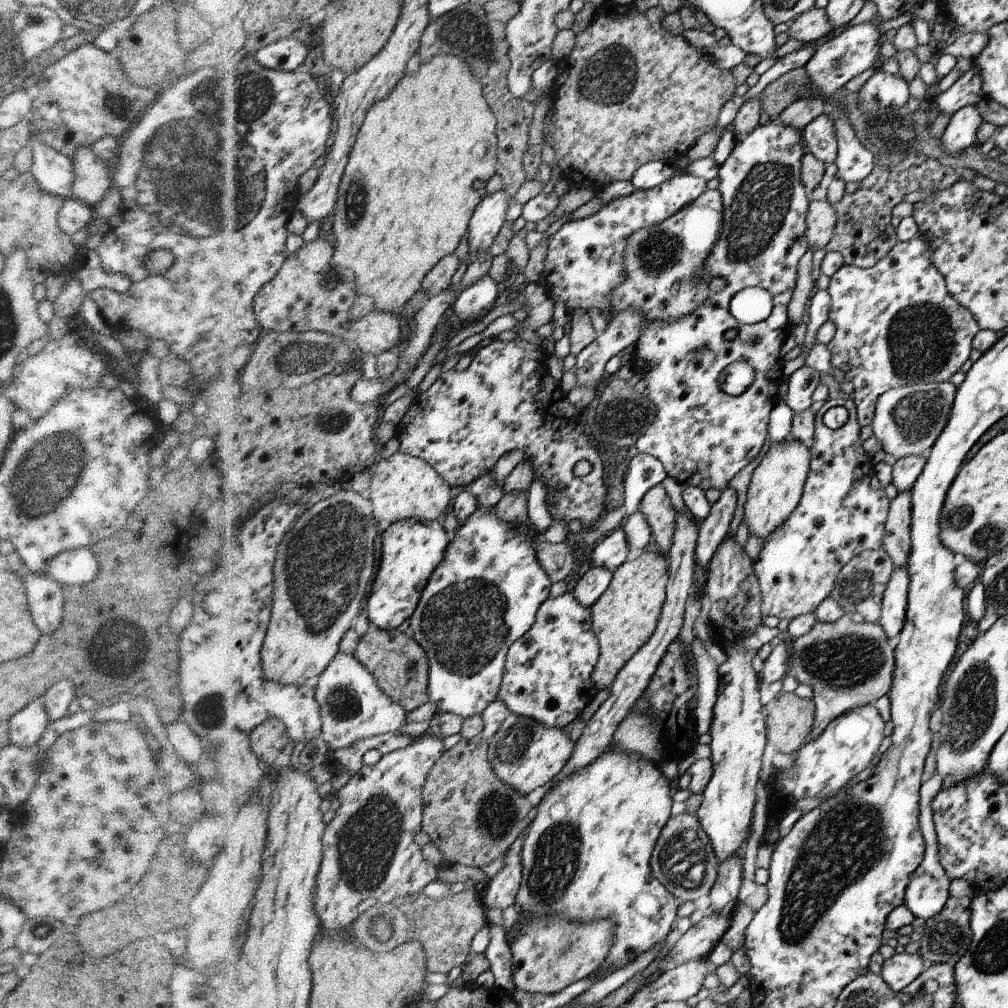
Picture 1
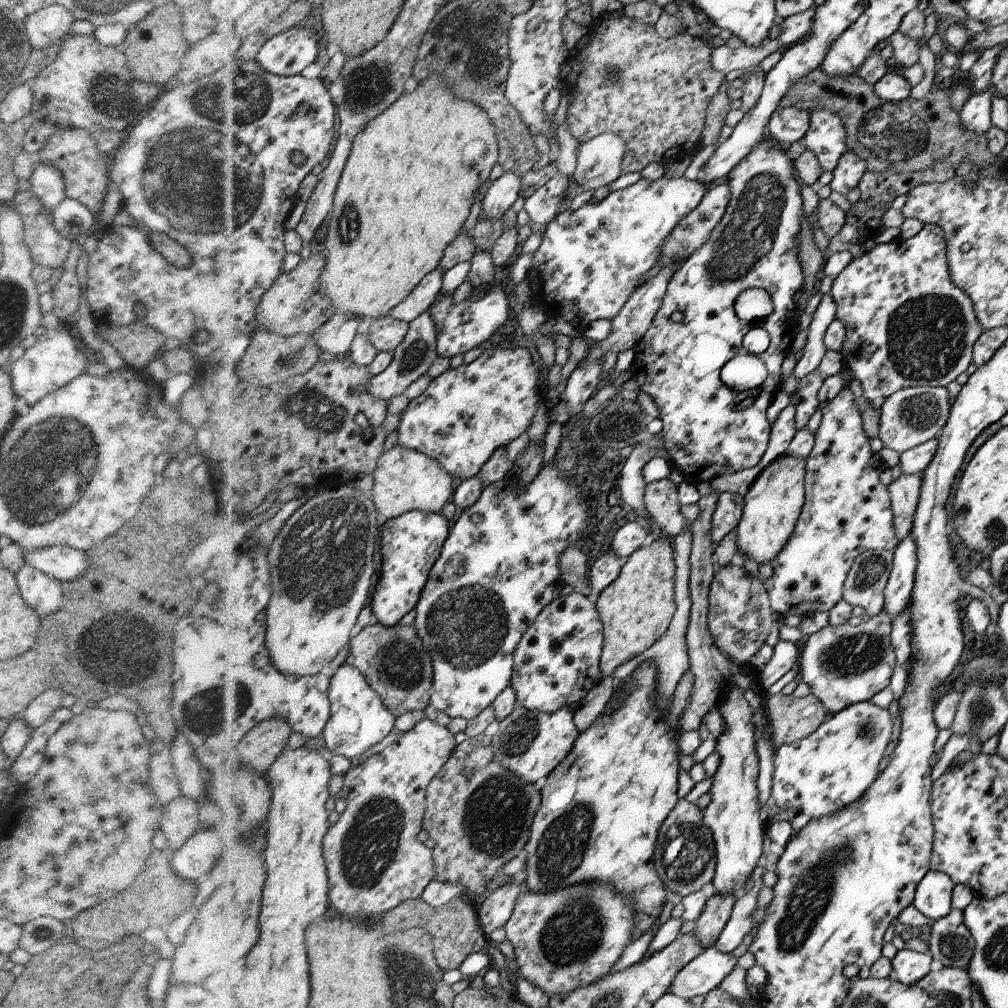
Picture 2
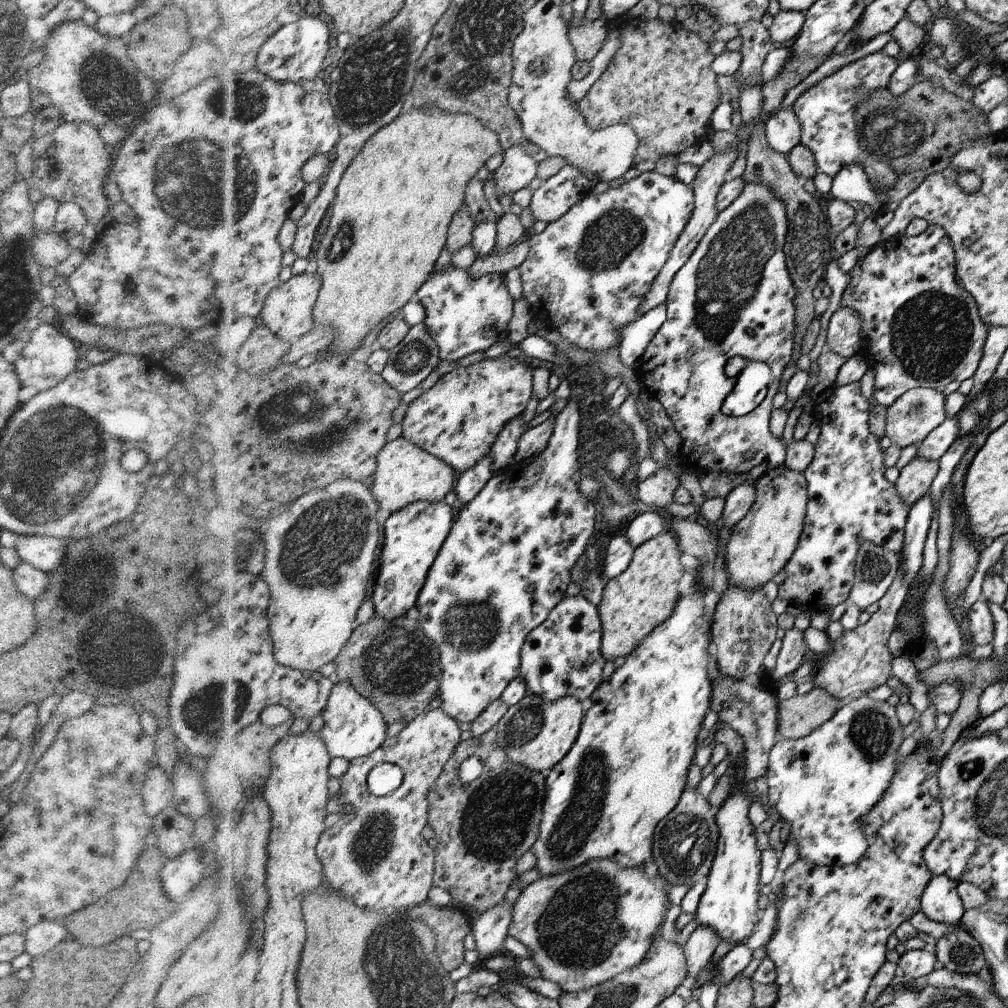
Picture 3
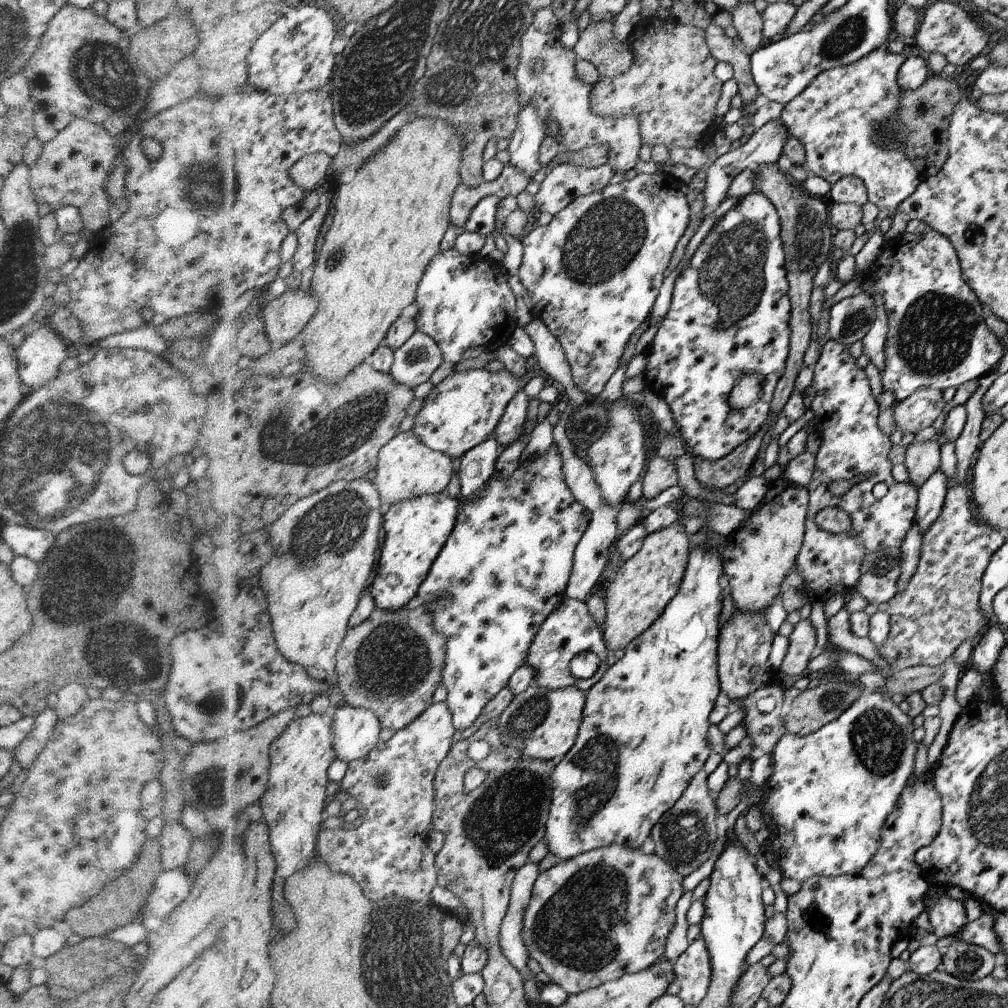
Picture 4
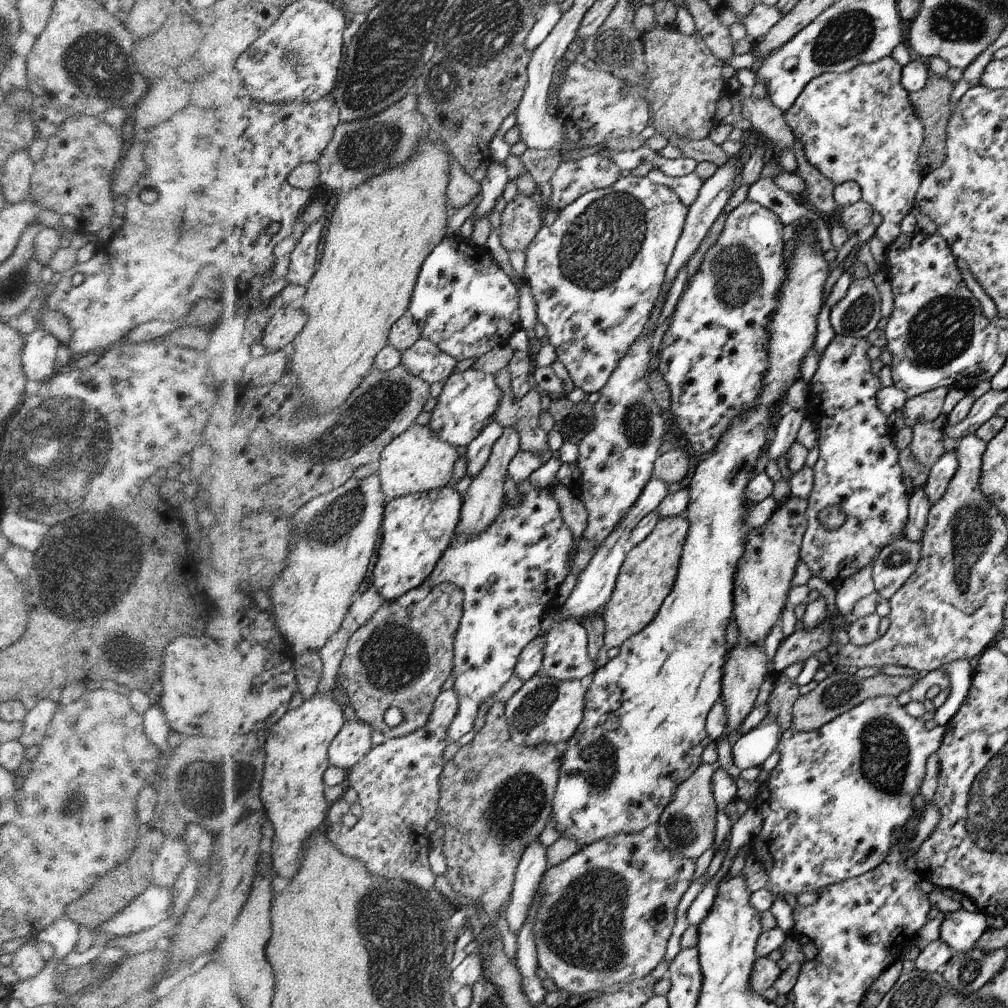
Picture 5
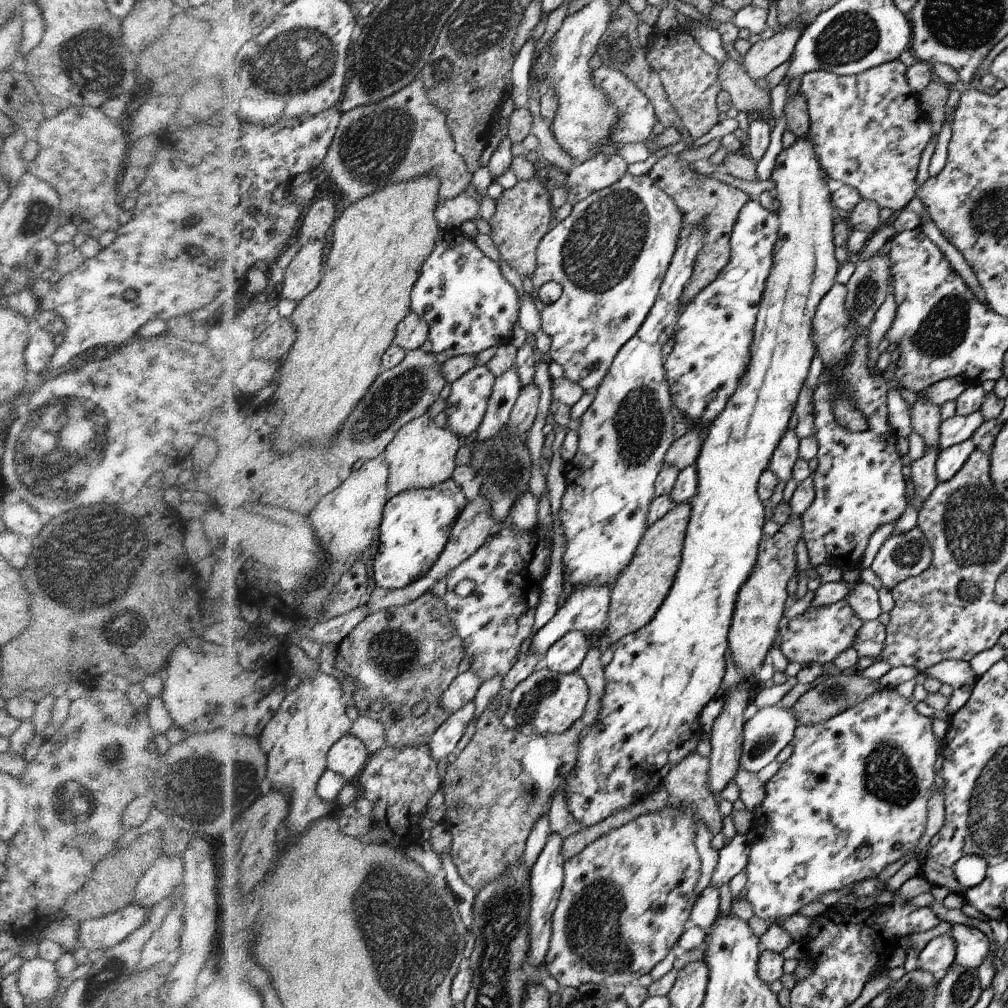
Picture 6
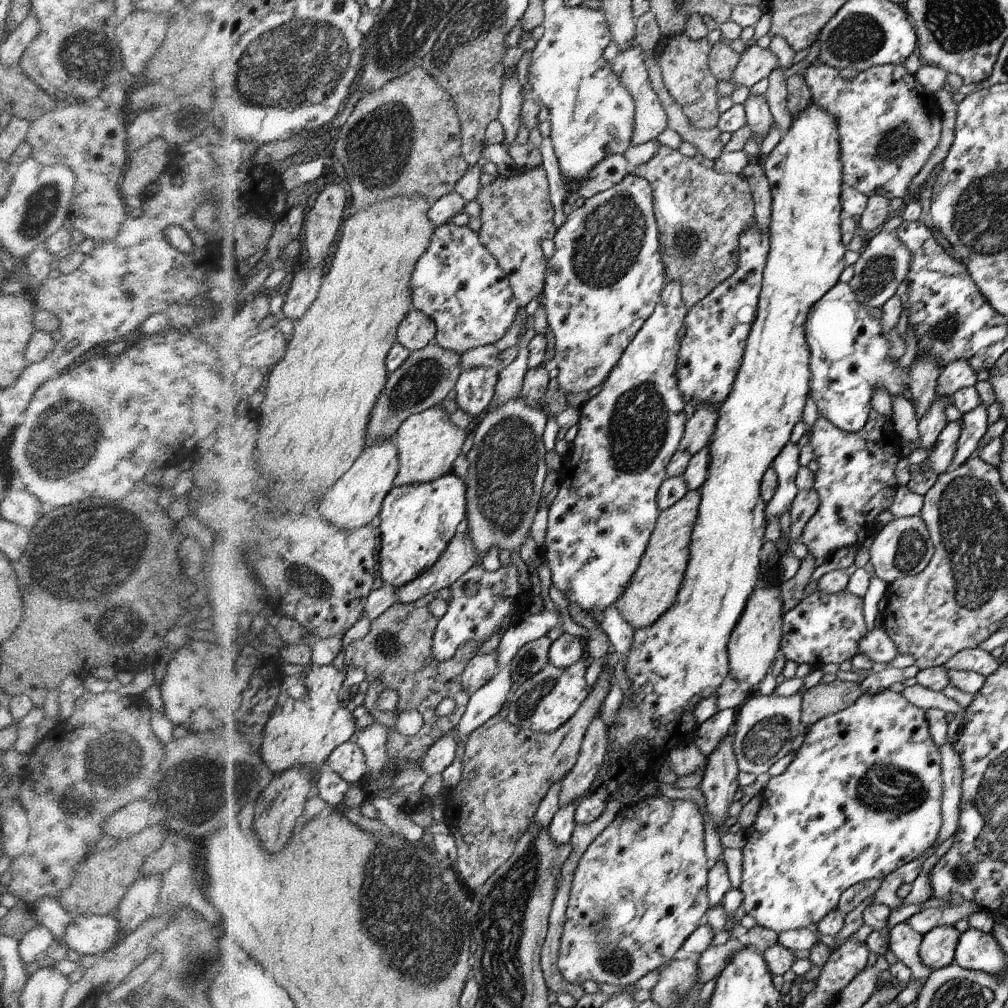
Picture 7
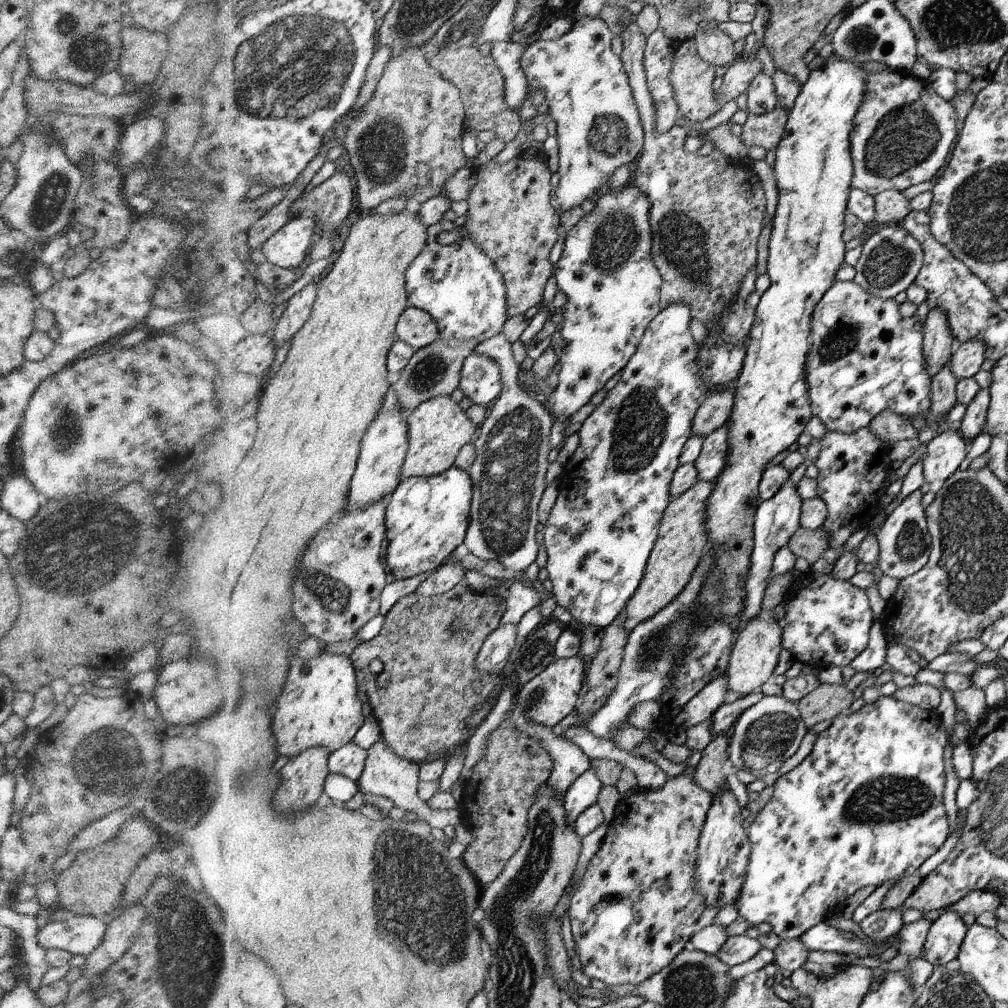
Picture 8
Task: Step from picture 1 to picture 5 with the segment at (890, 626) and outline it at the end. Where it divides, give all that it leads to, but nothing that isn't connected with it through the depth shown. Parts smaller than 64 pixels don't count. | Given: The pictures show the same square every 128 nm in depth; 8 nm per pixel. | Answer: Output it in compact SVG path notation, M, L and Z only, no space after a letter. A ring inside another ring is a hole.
M956 451L945 452L942 458L932 466L927 481L923 486L930 506L934 506L934 503L944 496L950 480L956 474L957 468L958 458L956 458Z

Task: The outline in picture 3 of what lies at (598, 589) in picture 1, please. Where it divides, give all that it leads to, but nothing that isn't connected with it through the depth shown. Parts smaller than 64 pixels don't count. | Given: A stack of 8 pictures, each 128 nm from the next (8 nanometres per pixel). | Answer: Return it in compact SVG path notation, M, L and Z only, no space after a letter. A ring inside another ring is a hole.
M624 535L611 537L598 571L604 580L612 580L624 573L632 560L635 548Z

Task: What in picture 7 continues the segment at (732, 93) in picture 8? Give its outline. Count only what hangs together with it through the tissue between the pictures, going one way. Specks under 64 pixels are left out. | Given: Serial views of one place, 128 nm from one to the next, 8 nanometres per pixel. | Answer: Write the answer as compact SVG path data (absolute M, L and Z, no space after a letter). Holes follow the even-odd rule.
M750 44L741 54L740 62L732 74L730 82L736 88L747 86L749 89L764 78L768 78L776 68L779 68L778 57L770 48L762 48Z

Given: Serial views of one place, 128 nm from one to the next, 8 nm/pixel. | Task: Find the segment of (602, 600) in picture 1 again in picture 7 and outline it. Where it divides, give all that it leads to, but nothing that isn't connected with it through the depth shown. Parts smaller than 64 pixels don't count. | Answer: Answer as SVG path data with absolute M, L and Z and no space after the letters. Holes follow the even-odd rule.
M700 489L694 492L687 491L674 506L670 506L668 510L663 510L659 514L638 571L628 584L627 590L615 602L620 616L624 617L630 628L638 630L652 626L676 602L691 560L691 536L699 516L701 502Z

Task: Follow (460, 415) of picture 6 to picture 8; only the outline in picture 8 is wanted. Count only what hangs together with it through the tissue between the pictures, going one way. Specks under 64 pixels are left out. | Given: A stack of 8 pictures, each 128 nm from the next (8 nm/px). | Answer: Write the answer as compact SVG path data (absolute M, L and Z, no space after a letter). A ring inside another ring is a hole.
M471 354L463 370L460 388L473 404L486 407L503 391L500 365L484 354Z

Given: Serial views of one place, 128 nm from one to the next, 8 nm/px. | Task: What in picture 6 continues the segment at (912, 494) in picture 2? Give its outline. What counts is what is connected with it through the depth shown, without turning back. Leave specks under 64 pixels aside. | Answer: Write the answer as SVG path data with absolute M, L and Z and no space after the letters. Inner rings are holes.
M924 393L917 395L918 400L914 402L911 413L913 431L922 437L924 444L926 444L926 448L936 448L936 450L941 450L940 446L938 446L938 440L940 440L940 425L942 424L941 406L932 404L932 402L924 396Z

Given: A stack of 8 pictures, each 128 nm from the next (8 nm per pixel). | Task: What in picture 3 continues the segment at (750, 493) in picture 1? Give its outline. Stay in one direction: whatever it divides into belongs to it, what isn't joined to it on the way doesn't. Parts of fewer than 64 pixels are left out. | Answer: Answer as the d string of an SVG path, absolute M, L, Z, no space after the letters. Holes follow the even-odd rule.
M786 465L768 468L754 485L756 496L752 508L736 526L731 528L732 536L726 544L724 566L731 584L760 590L766 582L770 582L787 566L795 554L802 538L810 494L807 492L804 472L796 472Z

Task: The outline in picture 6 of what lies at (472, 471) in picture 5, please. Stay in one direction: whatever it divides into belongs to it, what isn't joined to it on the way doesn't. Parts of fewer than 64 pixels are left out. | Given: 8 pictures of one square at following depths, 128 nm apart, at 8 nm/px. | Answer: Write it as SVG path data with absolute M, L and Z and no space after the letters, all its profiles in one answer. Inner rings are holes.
M513 368L495 378L494 392L487 408L487 416L474 434L474 440L484 442L490 438L492 441L494 436L505 427L522 387L522 382Z

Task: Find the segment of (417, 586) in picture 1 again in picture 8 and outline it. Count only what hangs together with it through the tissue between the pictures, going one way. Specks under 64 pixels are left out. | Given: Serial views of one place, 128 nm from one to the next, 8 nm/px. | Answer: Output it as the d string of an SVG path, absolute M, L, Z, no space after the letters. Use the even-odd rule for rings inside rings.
M458 466L430 478L412 477L402 480L398 490L391 496L387 510L389 541L387 562L397 580L438 570L446 560L450 559L454 550L458 550L466 542L472 522L473 491L474 481L471 473Z

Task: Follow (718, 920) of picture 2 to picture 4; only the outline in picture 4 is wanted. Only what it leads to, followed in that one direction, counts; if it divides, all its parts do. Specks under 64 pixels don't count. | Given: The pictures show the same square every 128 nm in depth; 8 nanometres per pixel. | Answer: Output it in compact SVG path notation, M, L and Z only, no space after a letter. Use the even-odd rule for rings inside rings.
M700 936L674 961L675 980L680 982L678 996L685 1006L697 1006L707 995L713 975L710 954Z

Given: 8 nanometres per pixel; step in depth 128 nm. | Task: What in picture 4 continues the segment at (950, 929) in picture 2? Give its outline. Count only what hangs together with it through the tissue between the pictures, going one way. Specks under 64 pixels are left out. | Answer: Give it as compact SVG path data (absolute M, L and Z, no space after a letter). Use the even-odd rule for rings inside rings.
M954 941L942 956L944 970L958 978L982 979L992 974L996 966L995 954L980 945Z

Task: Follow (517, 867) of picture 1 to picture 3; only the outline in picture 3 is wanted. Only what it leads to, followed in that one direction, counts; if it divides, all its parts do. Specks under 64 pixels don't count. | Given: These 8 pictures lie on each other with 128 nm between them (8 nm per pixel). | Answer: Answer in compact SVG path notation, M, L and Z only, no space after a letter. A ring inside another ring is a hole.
M505 899L490 910L473 920L472 934L476 939L477 963L474 967L484 966L484 960L495 956L502 950L504 939L512 922L513 907Z

